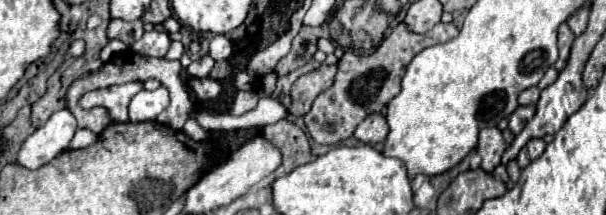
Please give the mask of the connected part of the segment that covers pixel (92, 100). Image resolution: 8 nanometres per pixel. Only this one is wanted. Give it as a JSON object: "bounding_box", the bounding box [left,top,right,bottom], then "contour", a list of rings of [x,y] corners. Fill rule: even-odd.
{"bounding_box":[82,82,144,124],"contour":[[[130,82],[130,84],[122,84],[122,86],[102,88],[98,92],[88,92],[86,96],[82,96],[82,108],[102,106],[102,108],[108,110],[112,122],[122,124],[122,122],[128,122],[128,104],[130,104],[130,100],[142,88],[144,88],[142,82]]]}

